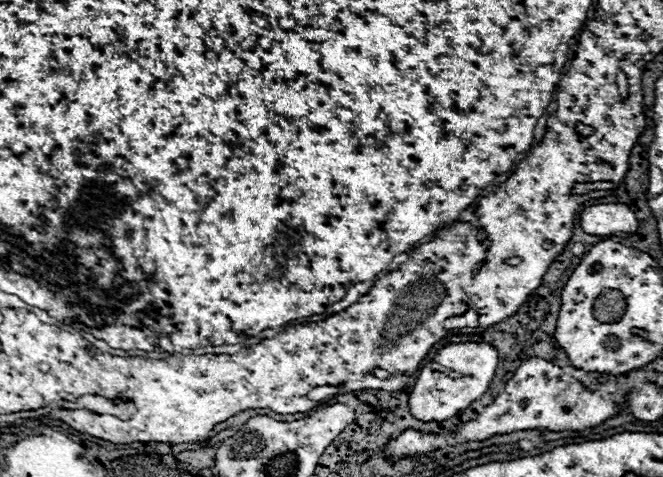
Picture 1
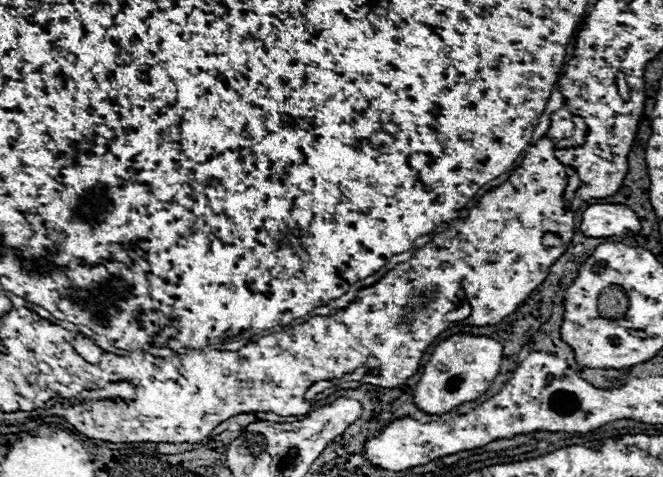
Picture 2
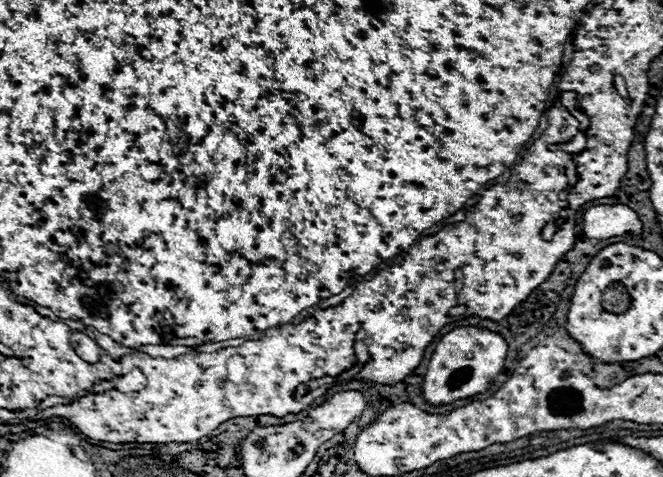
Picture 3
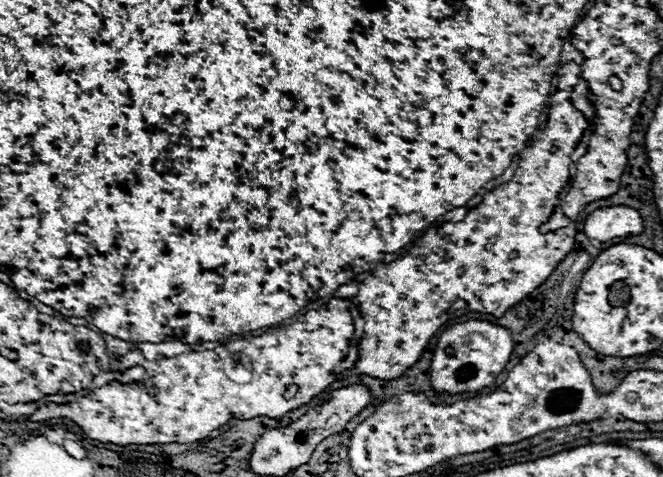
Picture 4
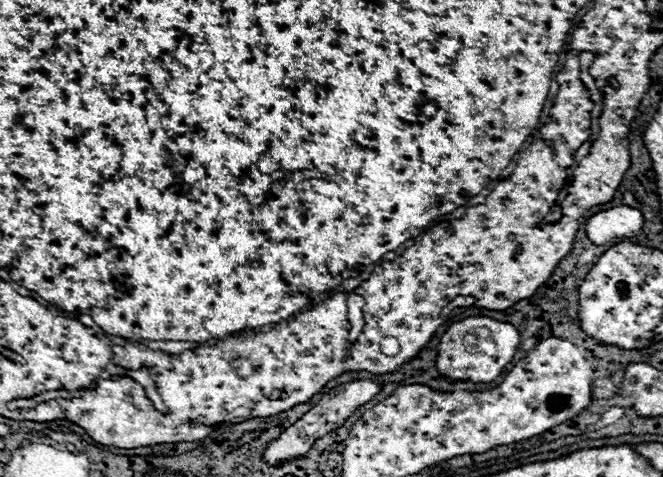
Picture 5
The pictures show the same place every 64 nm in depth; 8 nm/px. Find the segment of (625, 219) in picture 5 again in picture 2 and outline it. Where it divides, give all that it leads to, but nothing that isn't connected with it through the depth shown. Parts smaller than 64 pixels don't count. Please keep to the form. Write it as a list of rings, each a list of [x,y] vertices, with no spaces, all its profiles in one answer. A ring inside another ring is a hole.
[[[594,204],[582,214],[582,232],[592,238],[638,232],[638,216],[624,204]]]

